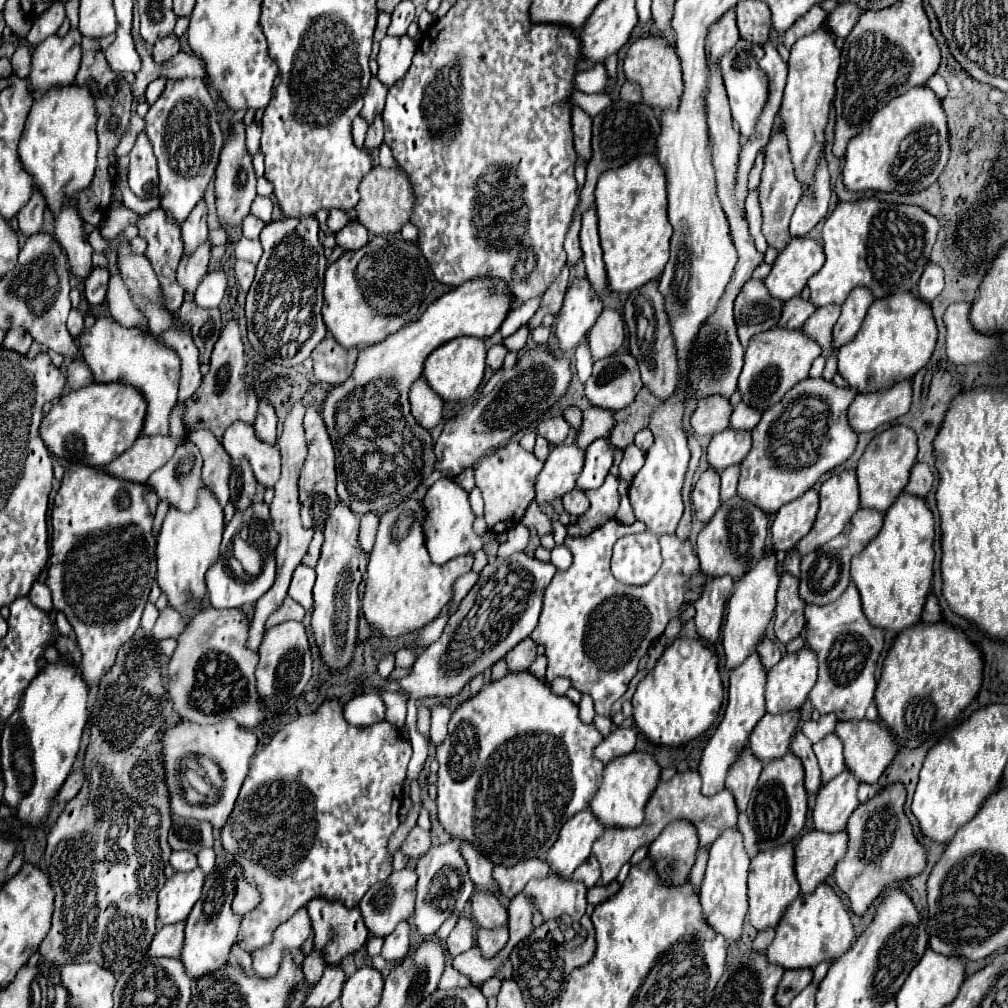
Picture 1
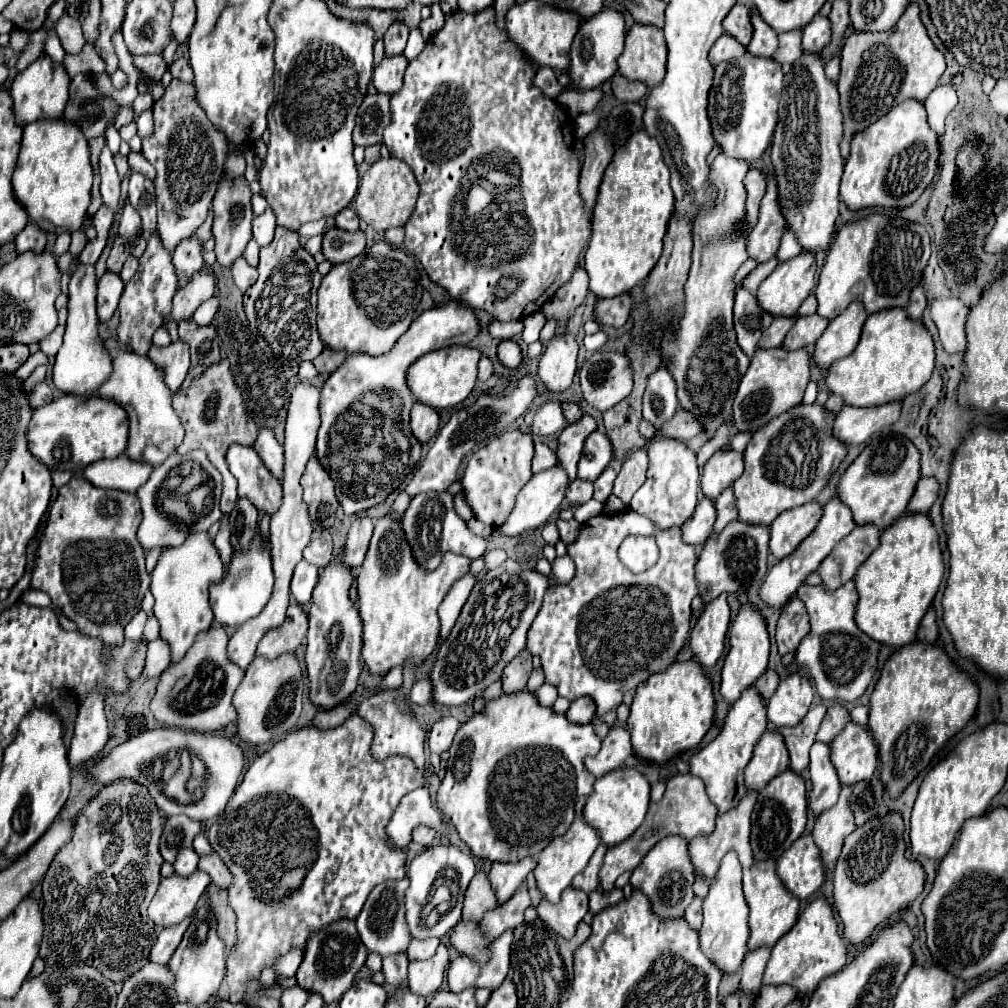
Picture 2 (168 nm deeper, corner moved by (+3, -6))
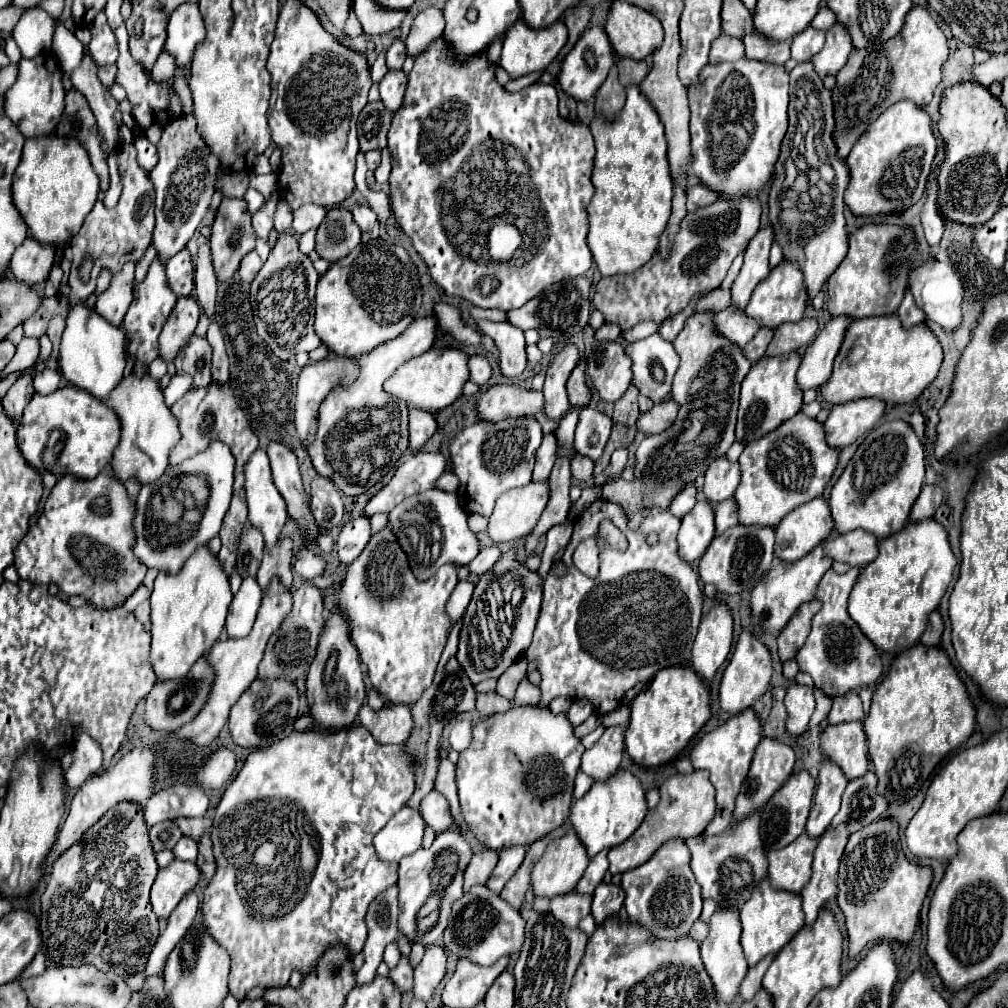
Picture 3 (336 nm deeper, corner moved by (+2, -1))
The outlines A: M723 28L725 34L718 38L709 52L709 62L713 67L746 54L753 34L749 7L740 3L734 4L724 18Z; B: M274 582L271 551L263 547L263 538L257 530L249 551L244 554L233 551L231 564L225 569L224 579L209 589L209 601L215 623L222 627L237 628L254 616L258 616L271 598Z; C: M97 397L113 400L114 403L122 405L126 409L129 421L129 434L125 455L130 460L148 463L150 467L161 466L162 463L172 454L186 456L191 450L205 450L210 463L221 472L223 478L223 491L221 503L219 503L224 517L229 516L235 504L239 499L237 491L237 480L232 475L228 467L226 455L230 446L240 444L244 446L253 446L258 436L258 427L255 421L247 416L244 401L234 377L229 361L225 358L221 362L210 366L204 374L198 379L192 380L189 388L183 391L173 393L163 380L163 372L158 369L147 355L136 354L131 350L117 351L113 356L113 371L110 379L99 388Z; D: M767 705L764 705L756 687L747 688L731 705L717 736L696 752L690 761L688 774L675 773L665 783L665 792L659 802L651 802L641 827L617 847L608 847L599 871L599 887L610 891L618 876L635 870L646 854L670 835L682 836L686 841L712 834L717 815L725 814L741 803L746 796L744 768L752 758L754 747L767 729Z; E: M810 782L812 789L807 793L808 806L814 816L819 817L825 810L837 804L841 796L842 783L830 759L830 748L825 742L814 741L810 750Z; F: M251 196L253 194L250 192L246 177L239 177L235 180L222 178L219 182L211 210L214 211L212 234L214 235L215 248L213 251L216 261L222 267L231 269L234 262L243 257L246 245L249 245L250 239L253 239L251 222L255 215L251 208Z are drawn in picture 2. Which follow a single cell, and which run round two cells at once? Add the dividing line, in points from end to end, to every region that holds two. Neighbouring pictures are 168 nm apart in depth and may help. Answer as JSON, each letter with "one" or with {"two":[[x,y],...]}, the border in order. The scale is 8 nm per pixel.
{"A":{"two":[[725,33],[731,35],[746,47]]},"B":"one","C":{"two":[[173,393],[171,406],[179,417],[184,431],[184,437],[175,449],[176,452]]},"D":{"two":[[689,773],[697,775],[701,779],[709,800],[716,807],[719,814]]},"E":"one","F":"one"}

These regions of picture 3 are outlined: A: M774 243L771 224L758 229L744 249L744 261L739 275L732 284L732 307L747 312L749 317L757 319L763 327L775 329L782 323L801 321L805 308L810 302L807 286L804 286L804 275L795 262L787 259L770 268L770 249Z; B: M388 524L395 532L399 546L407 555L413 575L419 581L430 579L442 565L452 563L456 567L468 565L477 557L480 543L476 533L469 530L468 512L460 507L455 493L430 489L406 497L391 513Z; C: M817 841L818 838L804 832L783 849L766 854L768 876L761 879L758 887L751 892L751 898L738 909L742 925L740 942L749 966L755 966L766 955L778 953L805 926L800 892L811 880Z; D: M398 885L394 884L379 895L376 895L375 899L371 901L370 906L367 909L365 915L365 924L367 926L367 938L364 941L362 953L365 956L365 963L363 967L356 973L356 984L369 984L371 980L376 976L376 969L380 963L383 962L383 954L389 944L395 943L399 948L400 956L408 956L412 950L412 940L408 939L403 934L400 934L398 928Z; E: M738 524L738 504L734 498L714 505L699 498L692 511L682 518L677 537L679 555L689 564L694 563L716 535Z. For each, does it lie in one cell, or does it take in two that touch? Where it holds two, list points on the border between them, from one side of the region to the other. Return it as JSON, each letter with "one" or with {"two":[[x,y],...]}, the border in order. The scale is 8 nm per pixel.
{"A":{"two":[[771,268],[766,276],[754,287],[744,309]]},"B":"one","C":{"two":[[768,876],[768,881],[774,888],[799,894]]},"D":"one","E":{"two":[[713,505],[711,508],[716,534]]}}

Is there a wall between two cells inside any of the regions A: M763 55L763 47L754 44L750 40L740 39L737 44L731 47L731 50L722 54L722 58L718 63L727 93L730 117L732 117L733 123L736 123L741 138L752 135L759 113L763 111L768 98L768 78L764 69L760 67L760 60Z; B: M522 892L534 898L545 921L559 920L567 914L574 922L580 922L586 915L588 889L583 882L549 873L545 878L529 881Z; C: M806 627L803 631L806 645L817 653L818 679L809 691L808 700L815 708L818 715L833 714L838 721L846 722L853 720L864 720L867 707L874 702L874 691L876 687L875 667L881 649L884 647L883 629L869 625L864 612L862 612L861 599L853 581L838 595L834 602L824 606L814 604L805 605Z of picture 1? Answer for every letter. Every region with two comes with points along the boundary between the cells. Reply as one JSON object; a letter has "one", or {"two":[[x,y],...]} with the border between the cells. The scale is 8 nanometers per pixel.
{"A":"one","B":"one","C":"one"}

